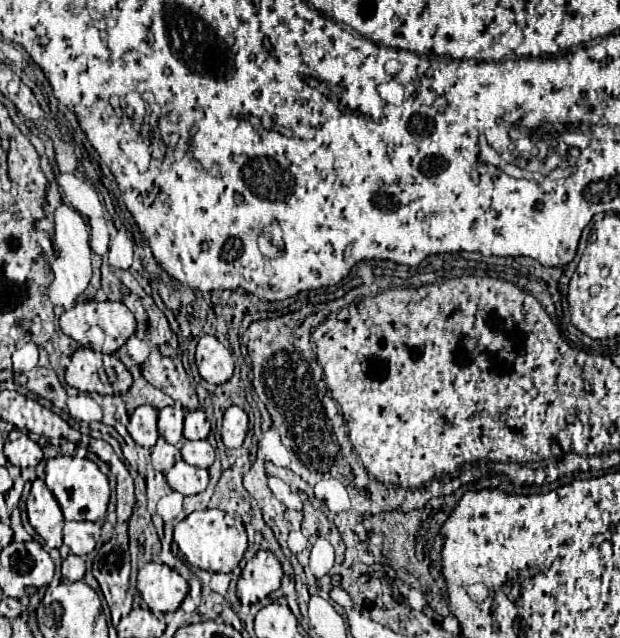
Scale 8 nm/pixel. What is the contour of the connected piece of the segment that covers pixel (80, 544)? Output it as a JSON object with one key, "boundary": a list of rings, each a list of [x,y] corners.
{"boundary":[[[65,521],[64,544],[76,556],[86,556],[94,550],[100,538],[100,526],[90,521]]]}

